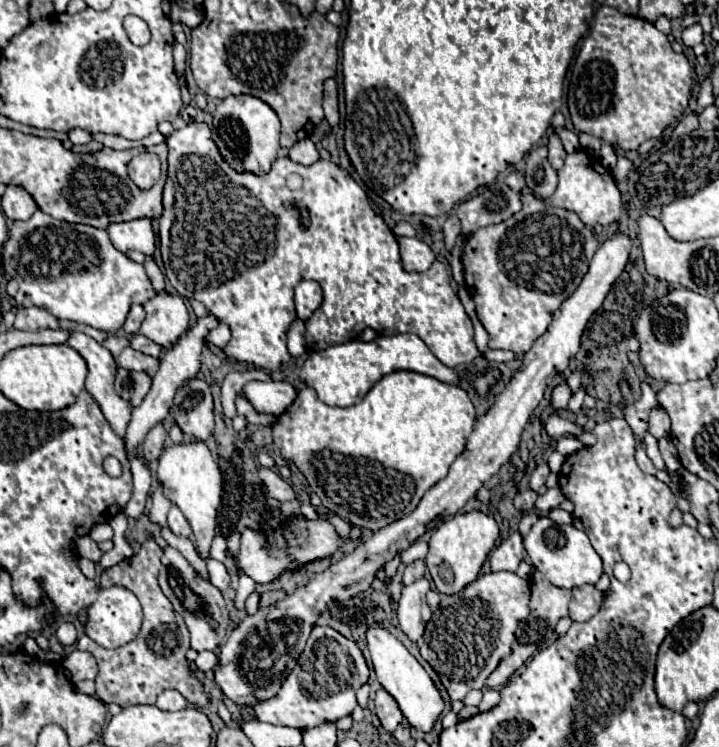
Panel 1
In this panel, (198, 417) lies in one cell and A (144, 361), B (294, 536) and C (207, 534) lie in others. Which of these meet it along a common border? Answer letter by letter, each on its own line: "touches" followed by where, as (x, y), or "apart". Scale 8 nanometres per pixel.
A: apart
B: apart
C: touches (198, 440)

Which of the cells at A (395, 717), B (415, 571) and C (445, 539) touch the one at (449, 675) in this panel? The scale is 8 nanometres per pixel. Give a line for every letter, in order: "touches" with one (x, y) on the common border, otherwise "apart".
A: apart
B: apart
C: touches (464, 587)

